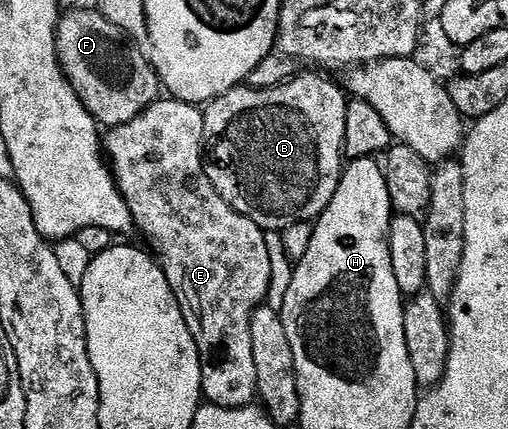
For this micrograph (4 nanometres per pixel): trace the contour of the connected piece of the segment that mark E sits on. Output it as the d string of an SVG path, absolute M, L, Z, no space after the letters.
M171 96L161 97L159 100L152 102L150 108L146 108L134 120L130 120L121 126L111 127L103 135L102 150L110 163L112 176L116 179L116 187L120 189L120 195L124 197L132 212L133 223L138 230L141 230L152 241L152 246L150 245L151 253L155 255L160 267L164 269L166 280L173 292L176 293L176 299L182 308L182 316L186 316L186 328L190 328L190 332L198 344L200 363L202 364L203 397L211 405L221 406L222 408L253 405L258 398L256 392L258 372L254 372L254 344L250 340L250 326L254 312L267 303L268 293L270 292L272 269L270 268L270 248L266 248L268 234L261 230L258 224L254 224L254 220L250 220L239 214L234 208L230 208L230 204L226 204L226 200L222 200L222 196L218 196L214 184L210 184L210 176L206 176L204 171L204 115L201 107L190 102L177 102Z

